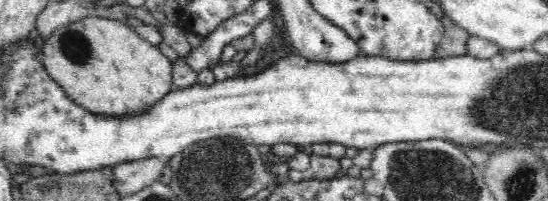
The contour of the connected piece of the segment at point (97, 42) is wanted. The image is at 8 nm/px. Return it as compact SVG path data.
M88 16L80 21L55 29L44 41L42 47L44 67L54 81L68 91L70 99L90 109L95 115L126 117L142 115L152 105L160 102L173 88L173 65L159 47L141 38L134 29L120 21L104 17Z

